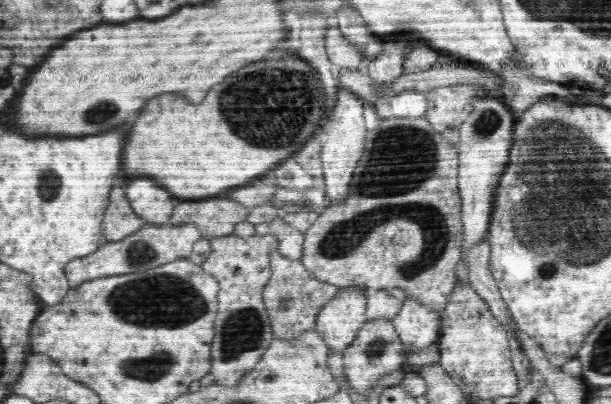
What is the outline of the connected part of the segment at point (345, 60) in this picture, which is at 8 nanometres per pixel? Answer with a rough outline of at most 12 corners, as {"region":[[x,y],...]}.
{"region":[[329,29],[325,47],[338,69],[358,69],[365,52],[339,29]]}

